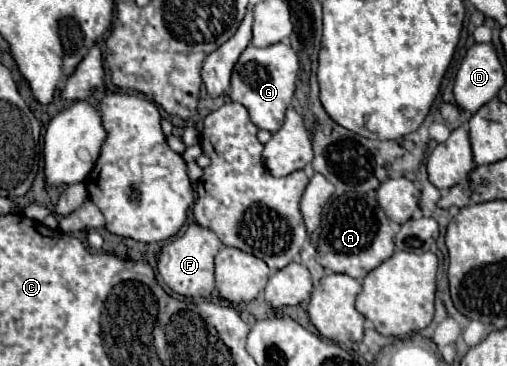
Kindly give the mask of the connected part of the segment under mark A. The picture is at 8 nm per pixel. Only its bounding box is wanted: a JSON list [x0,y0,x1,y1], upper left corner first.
[315,192,395,282]

